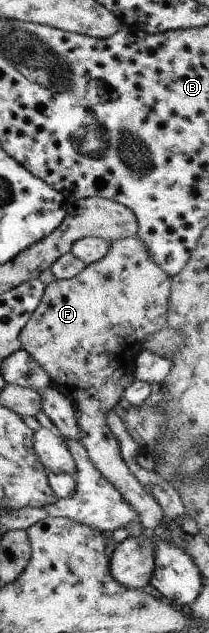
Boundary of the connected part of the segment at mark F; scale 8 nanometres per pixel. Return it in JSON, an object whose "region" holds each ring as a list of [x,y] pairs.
{"region":[[[136,236],[116,240],[109,244],[108,252],[100,260],[86,265],[77,276],[55,279],[46,285],[38,306],[18,336],[20,349],[44,370],[52,388],[70,401],[81,434],[80,443],[94,468],[97,468],[104,480],[110,481],[118,489],[122,498],[138,513],[141,525],[146,530],[152,530],[162,521],[163,510],[127,469],[119,453],[118,443],[108,430],[104,418],[108,410],[114,410],[122,392],[129,386],[128,379],[133,373],[135,356],[142,351],[143,340],[167,327],[170,284],[171,276],[154,264],[150,252],[146,252]]]}

